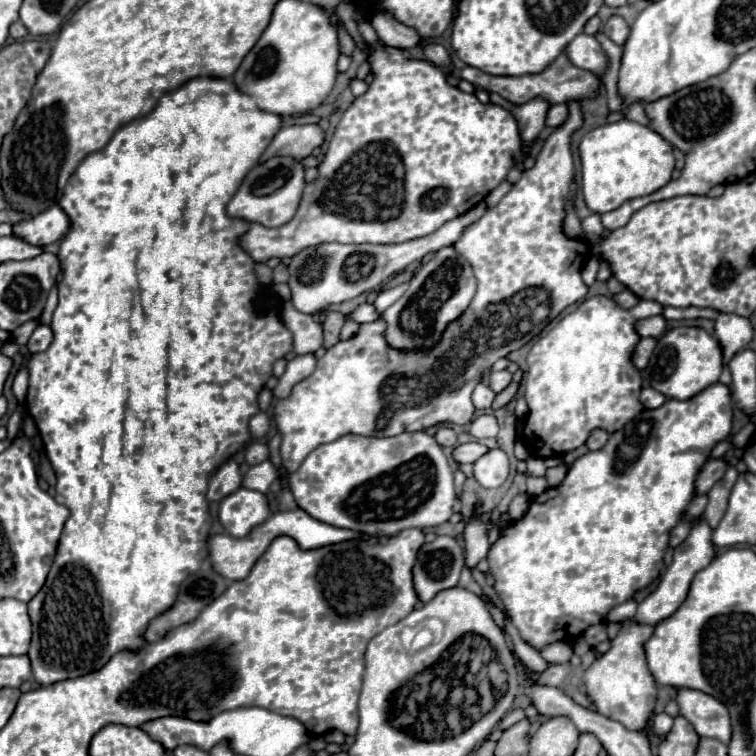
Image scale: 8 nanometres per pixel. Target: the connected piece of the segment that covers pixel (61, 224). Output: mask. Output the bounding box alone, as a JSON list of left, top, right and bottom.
[11,206,69,248]

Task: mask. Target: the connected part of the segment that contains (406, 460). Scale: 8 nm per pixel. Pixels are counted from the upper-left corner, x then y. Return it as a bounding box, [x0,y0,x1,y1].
[289,432,455,536]

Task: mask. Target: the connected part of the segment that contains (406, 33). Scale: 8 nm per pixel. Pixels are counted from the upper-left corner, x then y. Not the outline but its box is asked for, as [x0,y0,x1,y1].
[371,12,419,48]

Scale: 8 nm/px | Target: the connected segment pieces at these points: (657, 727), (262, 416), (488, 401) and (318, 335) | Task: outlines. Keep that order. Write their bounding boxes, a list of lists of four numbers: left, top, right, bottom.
[[651,712,673,734],[249,412,269,440],[473,382,495,410],[281,300,323,354]]

